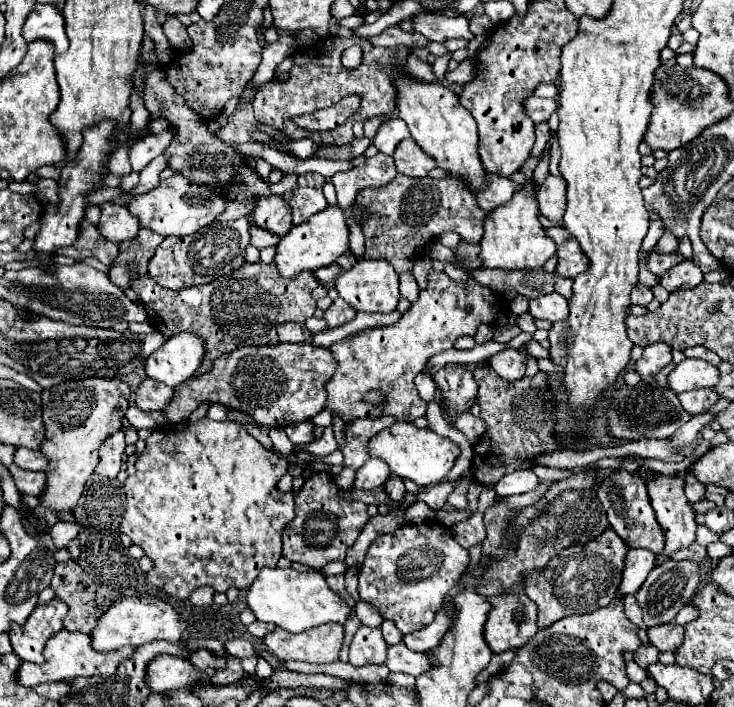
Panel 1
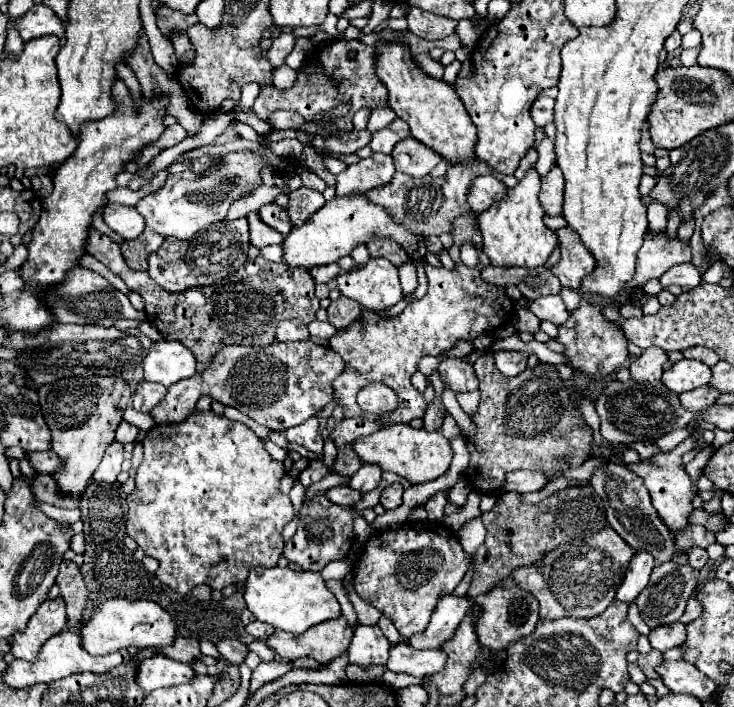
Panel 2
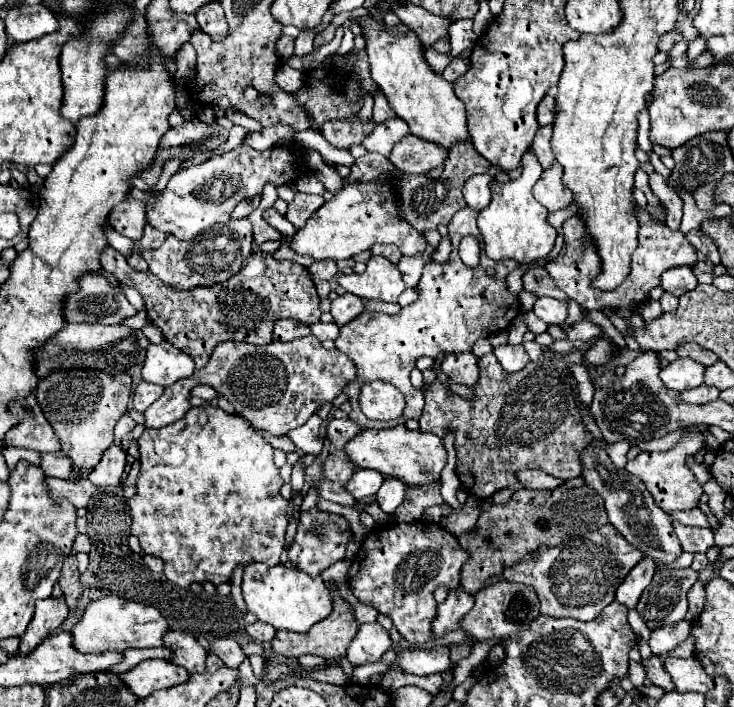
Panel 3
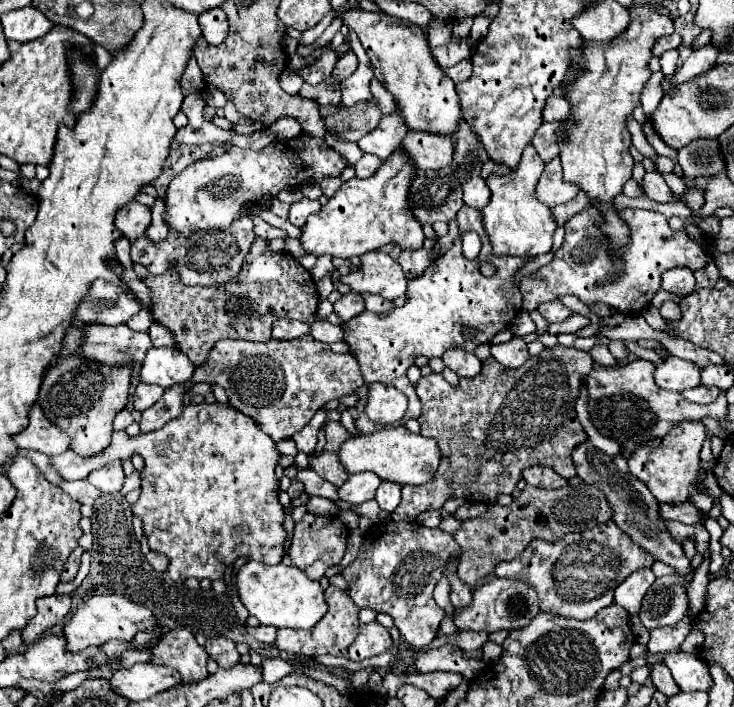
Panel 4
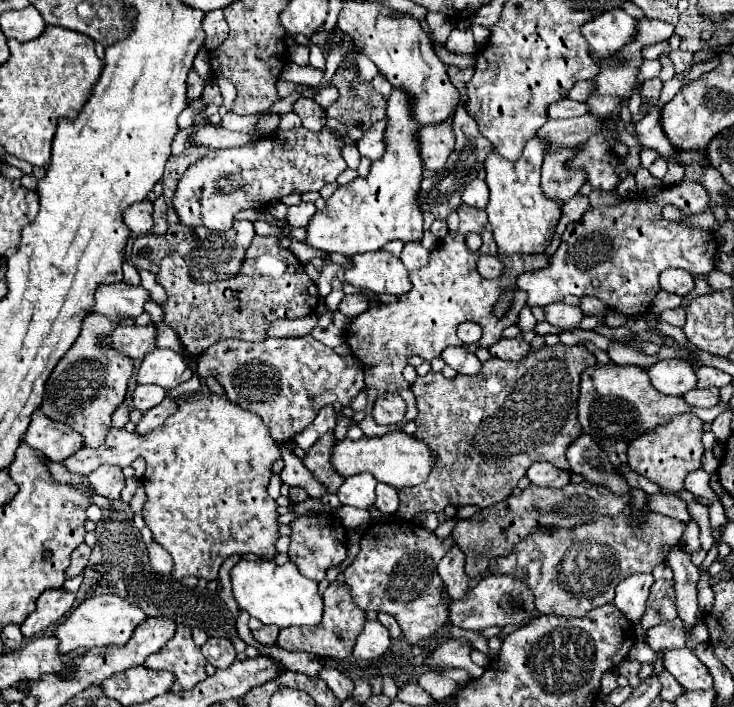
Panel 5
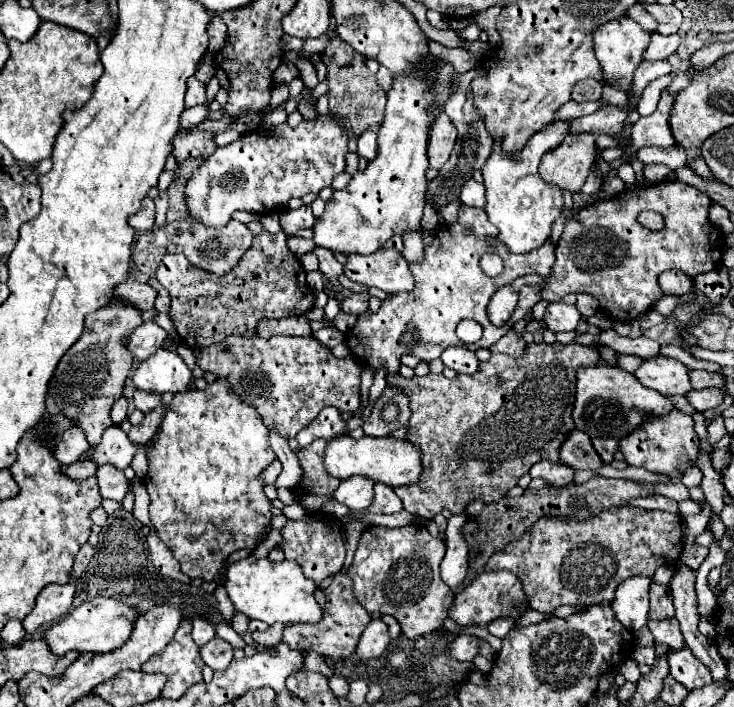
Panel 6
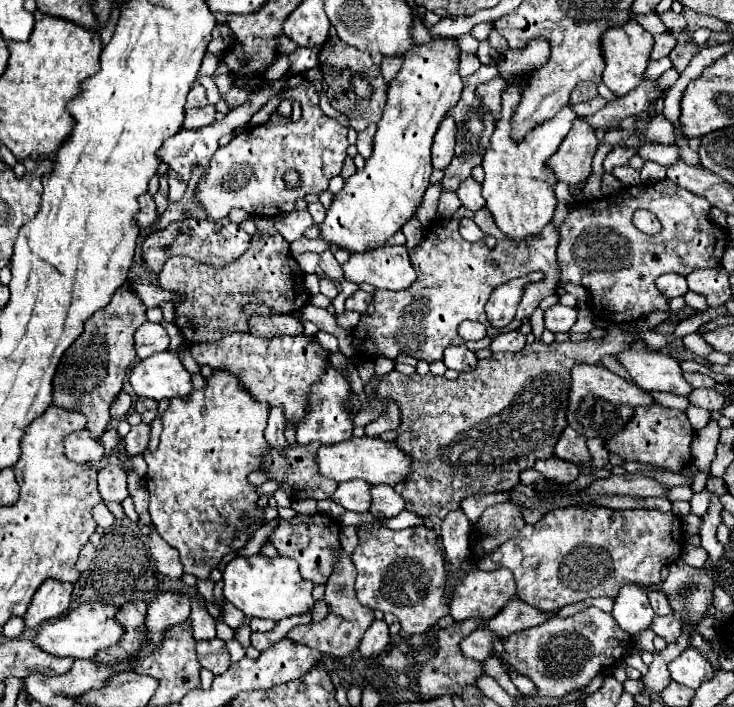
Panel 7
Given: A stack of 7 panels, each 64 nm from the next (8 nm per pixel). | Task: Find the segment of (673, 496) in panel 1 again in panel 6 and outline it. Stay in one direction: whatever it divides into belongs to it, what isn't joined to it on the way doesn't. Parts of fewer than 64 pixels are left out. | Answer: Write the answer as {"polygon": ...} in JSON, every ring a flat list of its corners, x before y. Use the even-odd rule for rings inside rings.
{"polygon":[[674,410,666,416,658,416,656,420,646,420,642,428,620,440,620,452,626,456,626,462,630,466,642,466,654,474,668,476,670,482,676,484,682,480,688,468,696,466,696,460,700,456,700,438,694,430,694,418,680,410]]}

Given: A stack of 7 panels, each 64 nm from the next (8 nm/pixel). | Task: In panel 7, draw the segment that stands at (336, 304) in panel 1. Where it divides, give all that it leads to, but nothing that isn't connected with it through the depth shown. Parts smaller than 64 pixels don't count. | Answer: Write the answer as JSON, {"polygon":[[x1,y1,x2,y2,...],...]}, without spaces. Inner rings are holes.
{"polygon":[[358,290,350,298,346,298,346,310,354,310,354,312,362,314,362,312,366,312,370,300,372,300,372,294,368,294,364,290]]}

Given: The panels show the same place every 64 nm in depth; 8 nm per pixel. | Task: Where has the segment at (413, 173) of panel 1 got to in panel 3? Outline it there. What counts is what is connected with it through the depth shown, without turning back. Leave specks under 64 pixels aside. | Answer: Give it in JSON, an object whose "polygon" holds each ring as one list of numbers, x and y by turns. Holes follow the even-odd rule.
{"polygon":[[412,134,404,136,404,140,400,140,390,154,390,162,402,174,428,174,432,168,442,166,446,158,448,152,444,148,428,144,426,140,420,140]]}

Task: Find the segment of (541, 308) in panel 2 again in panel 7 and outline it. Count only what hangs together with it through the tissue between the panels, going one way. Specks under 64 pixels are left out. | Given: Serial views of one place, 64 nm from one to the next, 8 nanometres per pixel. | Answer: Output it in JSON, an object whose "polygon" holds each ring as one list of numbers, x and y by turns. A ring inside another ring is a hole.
{"polygon":[[554,304,544,312,544,324,550,332,570,332,576,322,576,308,568,308,564,304]]}

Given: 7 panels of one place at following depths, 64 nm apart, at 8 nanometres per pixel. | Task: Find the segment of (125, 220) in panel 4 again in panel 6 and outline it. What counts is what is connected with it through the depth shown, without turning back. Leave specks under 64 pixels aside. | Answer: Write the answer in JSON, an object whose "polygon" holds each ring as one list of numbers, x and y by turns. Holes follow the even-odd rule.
{"polygon":[[146,200,146,204,140,208,140,212,132,214,128,224,136,230,136,232,148,232,154,226,154,202]]}

